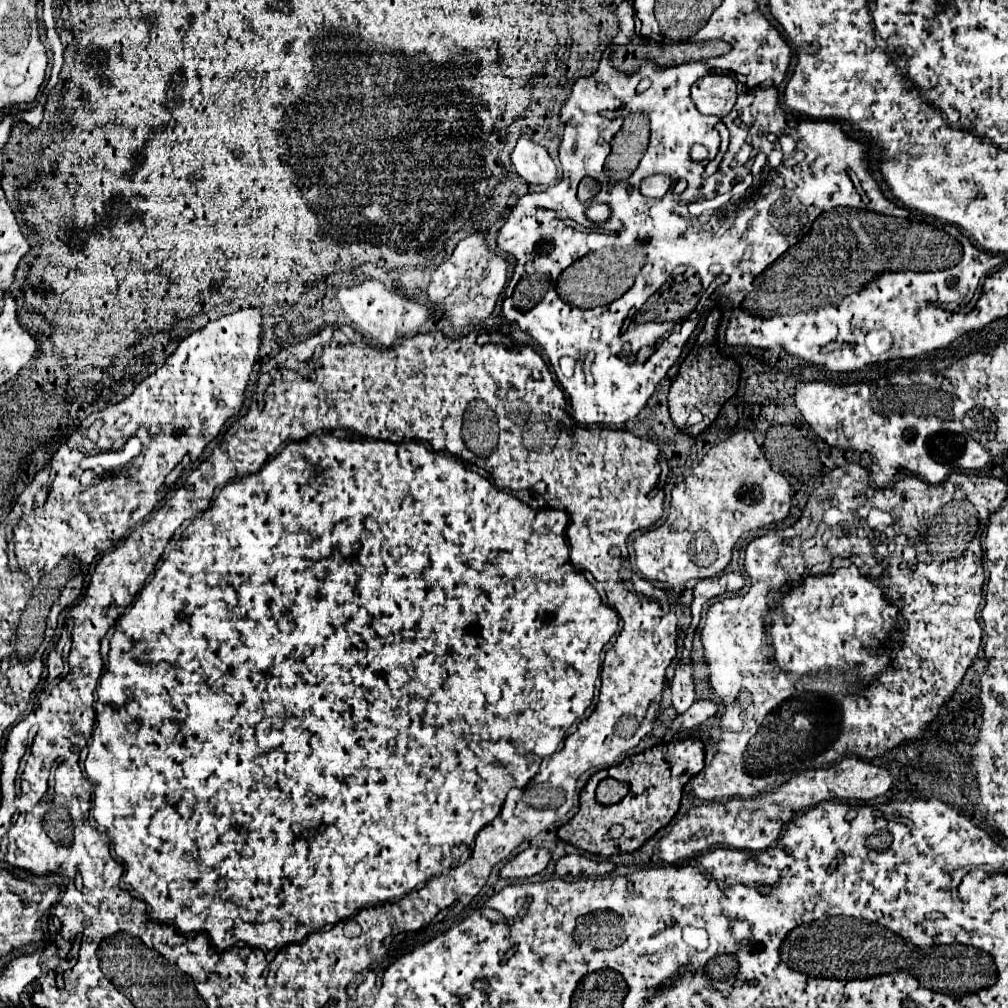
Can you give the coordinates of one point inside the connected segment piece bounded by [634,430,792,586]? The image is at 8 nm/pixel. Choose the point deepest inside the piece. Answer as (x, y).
(733, 490)

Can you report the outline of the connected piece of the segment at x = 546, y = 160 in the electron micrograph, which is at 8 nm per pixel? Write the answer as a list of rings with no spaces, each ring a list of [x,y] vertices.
[[[520,136],[512,150],[512,164],[516,174],[526,180],[526,184],[554,186],[558,172],[550,154],[544,146],[534,144],[530,138]]]

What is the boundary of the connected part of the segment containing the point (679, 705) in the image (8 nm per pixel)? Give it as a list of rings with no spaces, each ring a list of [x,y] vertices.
[[[688,665],[688,667],[684,669],[679,668],[675,671],[672,684],[669,684],[670,690],[672,690],[672,704],[674,704],[674,708],[676,708],[678,714],[686,712],[686,710],[692,706],[692,702],[696,700],[696,698],[694,698],[692,673],[691,665]]]

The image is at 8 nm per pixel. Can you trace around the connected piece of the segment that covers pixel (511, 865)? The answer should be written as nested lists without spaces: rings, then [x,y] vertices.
[[[526,848],[514,860],[510,860],[500,874],[504,878],[528,878],[542,872],[548,866],[550,858],[552,854],[546,848]]]

